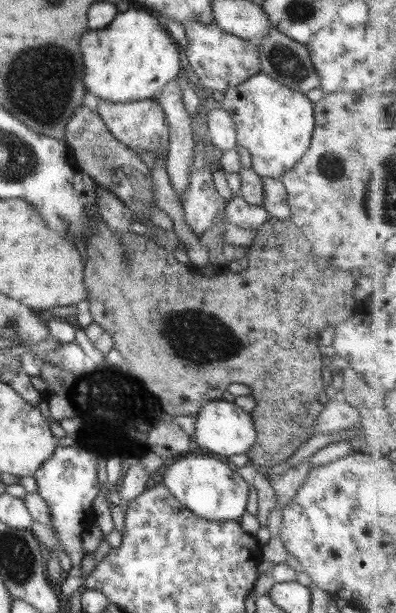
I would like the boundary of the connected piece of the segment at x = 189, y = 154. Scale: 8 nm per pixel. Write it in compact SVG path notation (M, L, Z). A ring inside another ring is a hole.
M176 77L168 82L156 96L162 111L166 114L169 127L165 170L176 196L184 193L188 187L195 144L191 133L191 123L179 89L178 77Z

